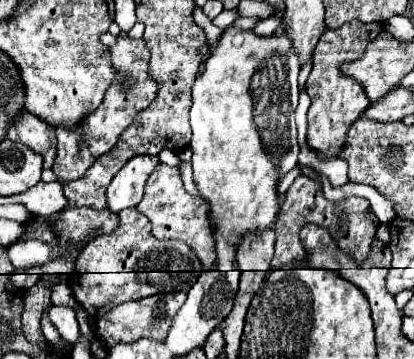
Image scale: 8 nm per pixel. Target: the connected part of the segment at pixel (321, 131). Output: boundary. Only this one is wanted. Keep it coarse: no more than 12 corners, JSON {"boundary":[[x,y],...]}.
{"boundary":[[382,23],[326,31],[306,81],[308,145],[338,155],[370,99],[340,65]]}

